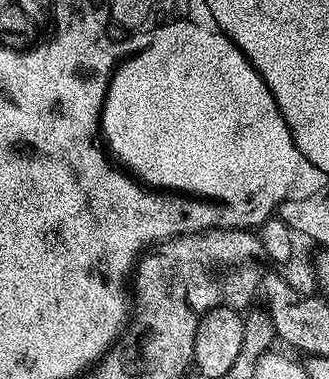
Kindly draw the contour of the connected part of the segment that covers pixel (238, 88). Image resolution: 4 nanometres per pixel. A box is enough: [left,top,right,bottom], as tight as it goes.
[101,26,295,211]

